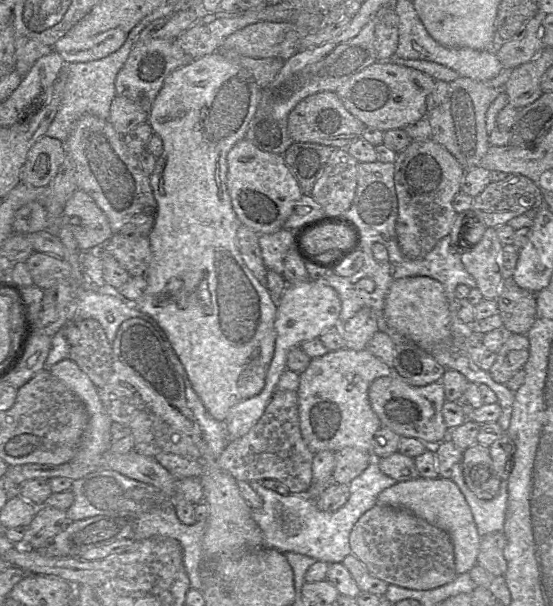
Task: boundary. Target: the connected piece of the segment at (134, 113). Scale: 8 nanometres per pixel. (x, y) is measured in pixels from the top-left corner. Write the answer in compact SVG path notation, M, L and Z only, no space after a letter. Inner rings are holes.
M115 95L111 101L107 121L120 135L147 121L147 112L132 100Z

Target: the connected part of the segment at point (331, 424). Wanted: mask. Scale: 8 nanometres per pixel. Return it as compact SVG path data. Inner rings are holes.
M344 348L337 351L329 351L323 356L312 359L308 368L299 375L299 387L297 390L300 430L308 448L314 454L323 450L337 452L346 447L372 452L373 437L382 426L370 405L368 390L375 379L390 375L396 375L394 369L367 349L353 350Z

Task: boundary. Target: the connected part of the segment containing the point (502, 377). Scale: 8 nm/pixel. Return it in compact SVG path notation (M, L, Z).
M508 335L496 355L496 361L488 372L495 382L505 385L519 370L524 368L529 358L527 336Z

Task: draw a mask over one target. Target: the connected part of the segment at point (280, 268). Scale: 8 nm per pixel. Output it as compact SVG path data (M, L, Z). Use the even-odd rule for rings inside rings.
M280 229L270 234L258 236L264 264L267 270L273 270L278 274L284 271L284 258L290 249L296 252L296 229Z

